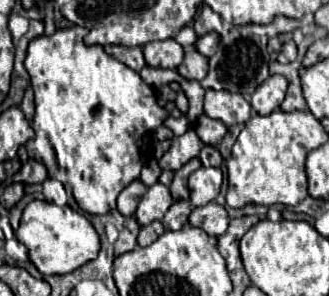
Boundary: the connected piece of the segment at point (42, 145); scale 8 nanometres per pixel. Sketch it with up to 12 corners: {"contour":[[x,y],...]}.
{"contour":[[85,27],[31,39],[33,159],[93,215],[167,111]]}

